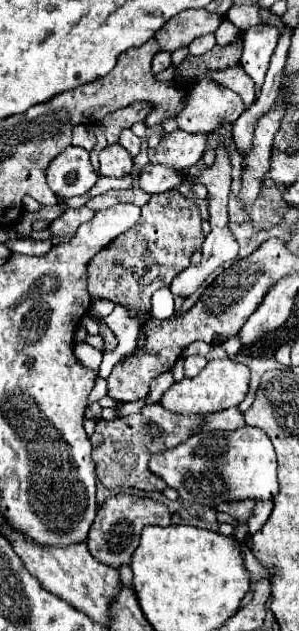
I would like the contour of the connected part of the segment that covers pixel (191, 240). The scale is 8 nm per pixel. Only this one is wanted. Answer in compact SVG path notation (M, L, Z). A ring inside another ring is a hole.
M177 191L155 193L151 195L149 203L143 205L139 223L133 229L125 231L115 241L111 241L89 261L89 293L93 299L109 299L113 303L127 305L133 311L149 311L151 295L161 287L169 287L173 277L191 265L191 255L195 249L201 249L203 241L205 235L201 231L201 215L197 205L179 195Z

